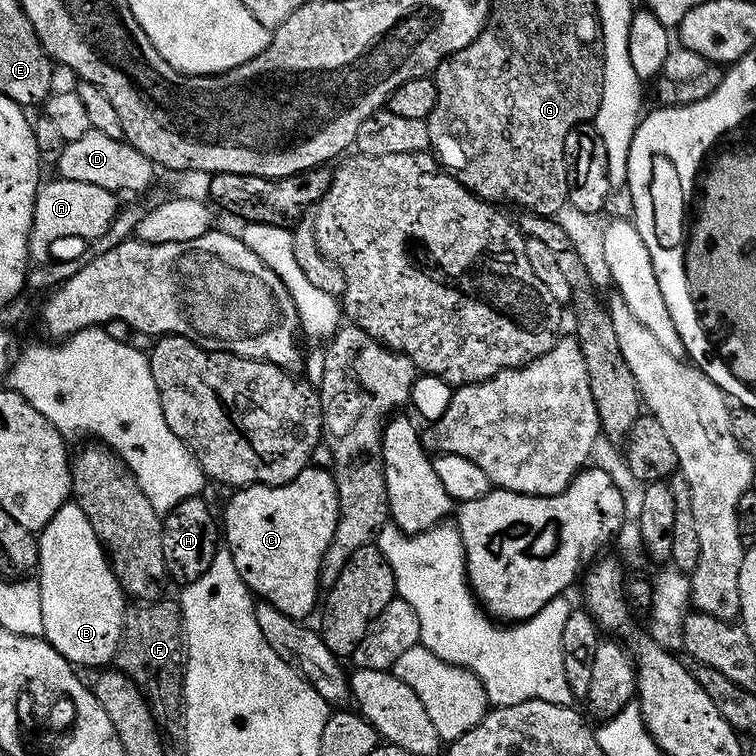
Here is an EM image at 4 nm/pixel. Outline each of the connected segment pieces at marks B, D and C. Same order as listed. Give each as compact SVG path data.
M75 502L63 504L48 525L40 529L39 572L43 639L73 666L100 670L111 665L124 632L126 593L112 572L107 551L94 526L90 526L90 518Z
M98 130L87 131L82 138L65 143L58 162L54 165L59 179L90 182L115 192L142 192L149 188L156 174L152 160L130 146L125 140L116 140Z
M309 466L302 469L297 476L290 482L285 484L249 484L246 488L235 489L231 493L232 497L228 500L228 505L224 508L224 516L222 512L222 540L230 554L233 555L234 563L238 568L239 574L242 576L243 582L252 593L253 597L259 598L261 601L269 603L270 606L276 607L284 615L297 621L307 621L307 616L312 611L317 611L318 597L321 595L320 586L320 567L322 566L322 558L326 554L326 550L330 546L330 538L334 538L334 526L340 517L340 507L338 506L338 490L336 489L336 480L332 477L331 471L327 467L315 468Z

